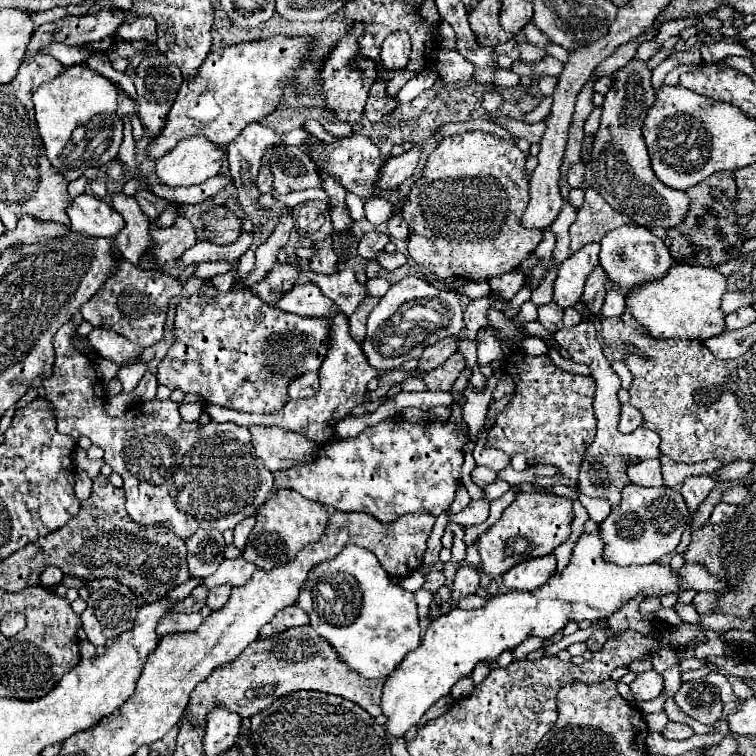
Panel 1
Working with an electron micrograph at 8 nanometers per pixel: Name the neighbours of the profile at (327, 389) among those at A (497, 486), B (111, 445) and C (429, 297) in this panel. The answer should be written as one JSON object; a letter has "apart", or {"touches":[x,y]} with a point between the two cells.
{"A":"apart","B":{"touches":[228,421]},"C":{"touches":[366,358]}}

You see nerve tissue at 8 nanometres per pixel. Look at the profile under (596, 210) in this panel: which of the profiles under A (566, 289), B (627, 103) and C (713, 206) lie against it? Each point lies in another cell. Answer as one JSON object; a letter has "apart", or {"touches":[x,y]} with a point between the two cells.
{"A":{"touches":[585,244]},"B":{"touches":[609,203]},"C":"apart"}

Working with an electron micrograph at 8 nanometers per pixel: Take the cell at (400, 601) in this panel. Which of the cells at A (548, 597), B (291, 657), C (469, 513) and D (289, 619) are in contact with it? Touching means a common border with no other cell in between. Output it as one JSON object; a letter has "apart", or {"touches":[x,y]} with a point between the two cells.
{"A":{"touches":[403,658]},"B":{"touches":[340,659]},"C":"apart","D":{"touches":[304,612]}}

